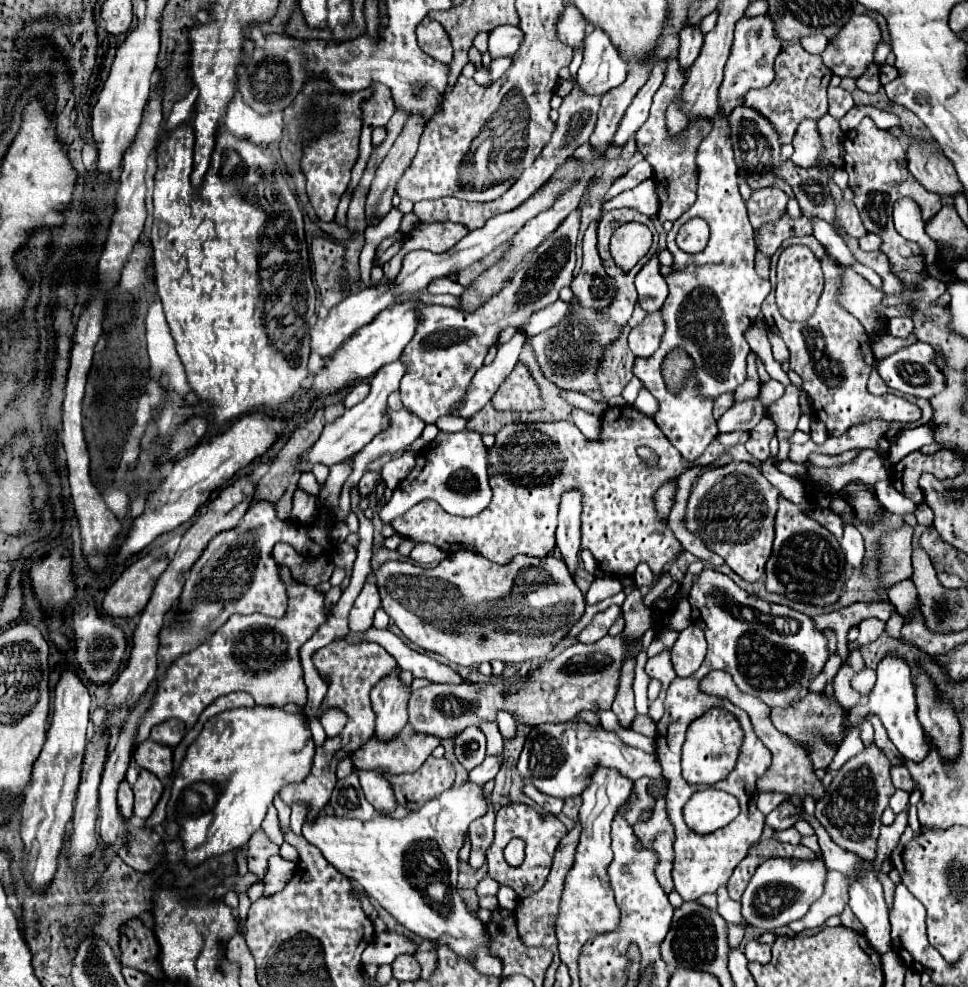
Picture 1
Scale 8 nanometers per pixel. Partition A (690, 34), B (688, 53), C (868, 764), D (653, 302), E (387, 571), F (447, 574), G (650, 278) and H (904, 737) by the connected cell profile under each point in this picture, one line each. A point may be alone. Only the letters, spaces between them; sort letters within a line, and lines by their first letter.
A B
C
D G
E F
H

